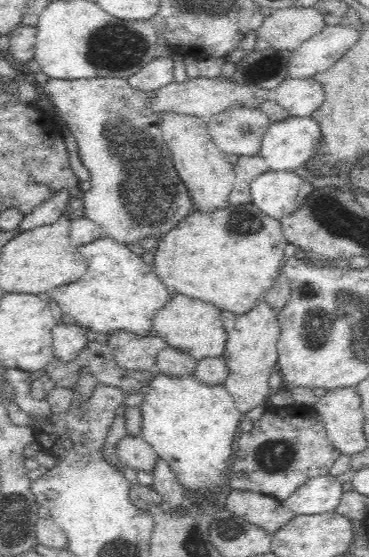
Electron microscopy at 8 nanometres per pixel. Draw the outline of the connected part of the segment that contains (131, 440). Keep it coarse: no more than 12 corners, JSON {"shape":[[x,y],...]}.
{"shape":[[127,435],[118,459],[135,471],[152,472],[158,456],[141,438]]}

